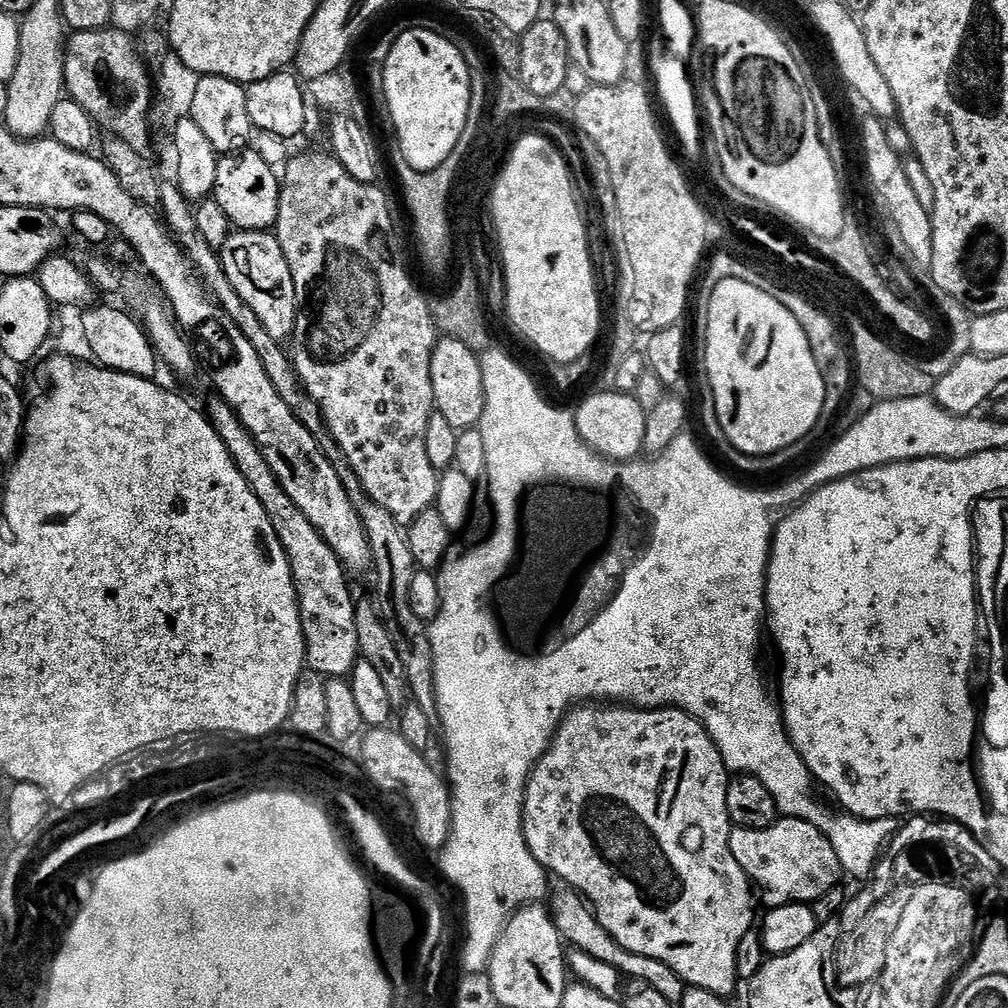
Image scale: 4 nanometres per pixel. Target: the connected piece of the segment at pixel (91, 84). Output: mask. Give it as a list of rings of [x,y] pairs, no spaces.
[[[107,28],[96,31],[76,32],[66,44],[66,59],[64,62],[64,83],[66,85],[66,92],[71,99],[76,100],[91,114],[92,119],[96,121],[101,129],[109,128],[107,131],[113,135],[124,139],[138,152],[144,152],[148,144],[148,115],[152,112],[152,76],[148,73],[148,68],[144,65],[146,63],[145,57],[142,55],[141,49],[138,47],[129,33],[117,29]]]

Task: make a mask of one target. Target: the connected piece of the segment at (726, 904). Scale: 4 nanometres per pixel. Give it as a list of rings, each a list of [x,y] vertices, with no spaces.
[[[588,702],[583,706],[572,708],[561,724],[559,732],[548,752],[545,753],[532,771],[531,779],[528,781],[527,803],[524,806],[524,836],[534,858],[536,858],[538,862],[541,863],[542,867],[546,868],[553,877],[561,876],[566,883],[573,884],[582,895],[588,896],[589,902],[596,907],[593,909],[594,915],[598,918],[598,922],[615,938],[618,944],[639,956],[654,958],[658,962],[666,962],[666,966],[670,966],[679,974],[679,976],[681,976],[685,985],[695,986],[702,990],[710,990],[725,998],[733,995],[731,992],[735,990],[736,983],[738,983],[738,977],[736,975],[738,946],[742,942],[742,938],[746,938],[746,934],[753,931],[754,924],[752,924],[752,919],[756,916],[755,910],[752,909],[752,892],[754,893],[753,881],[750,879],[744,865],[740,864],[738,858],[734,858],[734,854],[732,853],[732,833],[734,831],[734,825],[732,819],[728,816],[728,803],[726,802],[729,783],[730,770],[724,765],[724,756],[712,740],[711,734],[708,733],[707,728],[705,728],[695,716],[691,716],[689,712],[684,711],[684,709],[649,708],[645,710],[635,706],[621,706],[616,702]]]

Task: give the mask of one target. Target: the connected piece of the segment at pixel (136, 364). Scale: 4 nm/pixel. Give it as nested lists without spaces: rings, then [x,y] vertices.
[[[89,307],[84,313],[87,335],[93,346],[93,357],[103,367],[113,368],[116,372],[141,376],[144,380],[164,382],[164,379],[170,376],[170,369],[167,362],[156,353],[151,338],[144,331],[143,323],[131,311],[128,313],[120,308],[100,307]]]

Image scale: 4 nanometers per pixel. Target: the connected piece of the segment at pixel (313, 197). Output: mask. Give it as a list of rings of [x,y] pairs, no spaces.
[[[331,151],[300,152],[285,166],[284,172],[282,168],[280,213],[274,225],[274,235],[286,254],[286,262],[290,262],[290,270],[294,274],[297,289],[302,290],[303,299],[306,301],[306,312],[308,308],[308,348],[316,360],[297,359],[295,361],[300,381],[309,395],[319,401],[327,431],[332,431],[333,438],[337,440],[341,450],[348,455],[357,478],[368,491],[367,497],[386,510],[390,510],[397,520],[412,522],[427,508],[433,507],[440,495],[441,473],[432,465],[426,452],[426,432],[436,408],[432,385],[432,356],[435,354],[438,343],[438,327],[433,305],[430,300],[428,304],[427,298],[420,293],[419,286],[412,281],[412,272],[408,269],[408,252],[404,249],[404,236],[396,225],[392,204],[382,189],[383,187],[375,184],[358,182],[358,178],[349,174],[346,166],[342,166],[342,162],[338,162],[338,158]]]

